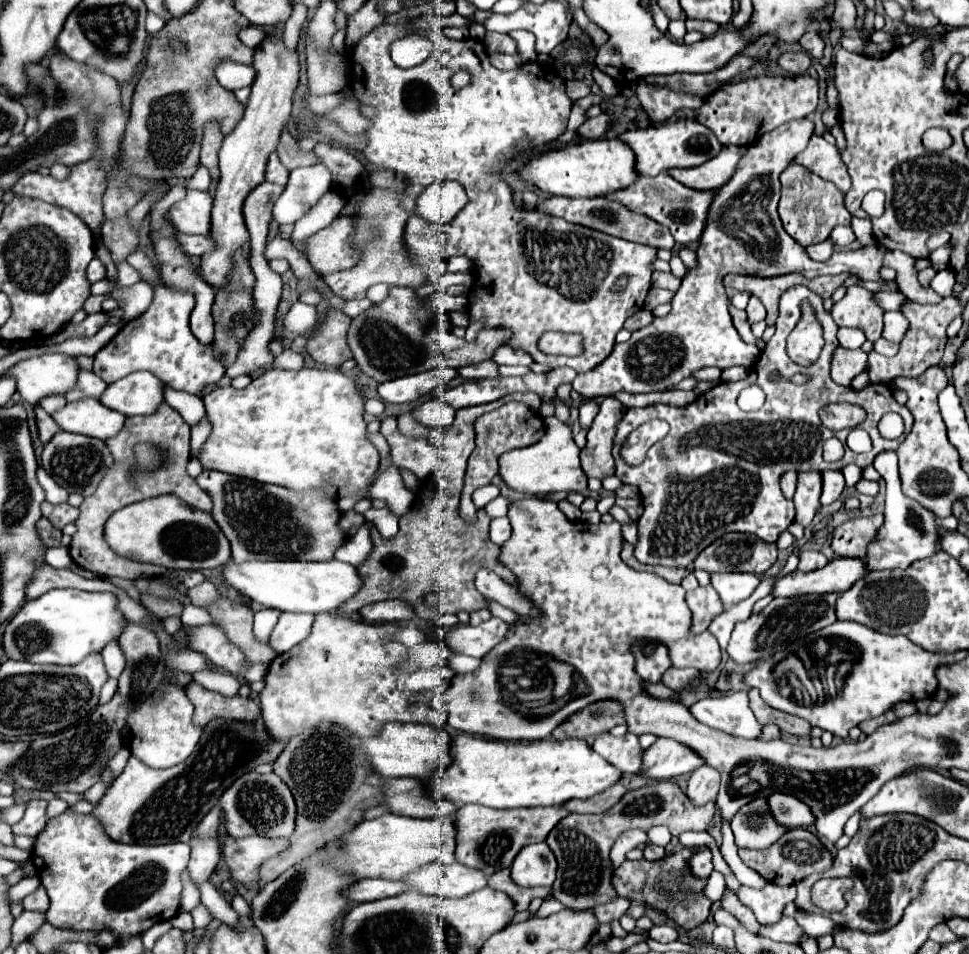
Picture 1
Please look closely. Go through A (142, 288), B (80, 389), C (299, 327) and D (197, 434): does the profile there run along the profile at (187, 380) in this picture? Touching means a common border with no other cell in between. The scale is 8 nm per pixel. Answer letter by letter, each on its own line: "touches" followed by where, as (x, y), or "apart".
A: touches (146, 309)
B: touches (99, 376)
C: apart
D: apart

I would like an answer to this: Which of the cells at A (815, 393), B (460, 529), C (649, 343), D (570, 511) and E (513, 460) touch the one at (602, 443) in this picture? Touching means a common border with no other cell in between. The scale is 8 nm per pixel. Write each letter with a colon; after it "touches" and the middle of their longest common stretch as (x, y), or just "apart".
A: touches (612, 442)
B: apart
C: touches (606, 397)
D: apart
E: touches (581, 466)

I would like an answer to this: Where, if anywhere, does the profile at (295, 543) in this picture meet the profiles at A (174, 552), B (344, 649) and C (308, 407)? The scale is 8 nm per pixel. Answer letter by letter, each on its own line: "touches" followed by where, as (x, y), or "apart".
A: touches (223, 533)
B: apart
C: touches (271, 483)

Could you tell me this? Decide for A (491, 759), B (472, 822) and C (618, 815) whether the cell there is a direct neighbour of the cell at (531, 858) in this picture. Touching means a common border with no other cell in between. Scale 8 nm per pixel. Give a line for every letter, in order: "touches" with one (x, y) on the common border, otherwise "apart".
A: apart
B: touches (524, 847)
C: touches (555, 859)

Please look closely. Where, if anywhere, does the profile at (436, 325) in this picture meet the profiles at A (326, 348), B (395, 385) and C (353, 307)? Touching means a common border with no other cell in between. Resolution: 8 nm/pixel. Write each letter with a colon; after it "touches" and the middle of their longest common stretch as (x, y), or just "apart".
A: touches (346, 339)
B: touches (401, 376)
C: touches (363, 312)

